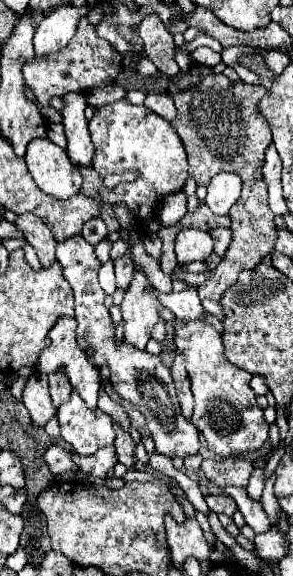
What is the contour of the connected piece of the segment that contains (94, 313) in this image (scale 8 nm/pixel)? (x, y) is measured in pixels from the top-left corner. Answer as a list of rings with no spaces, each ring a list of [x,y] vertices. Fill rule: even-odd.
[[[71,236],[65,242],[57,244],[57,252],[55,252],[57,260],[63,266],[63,276],[65,280],[71,284],[73,288],[73,296],[75,296],[75,320],[77,320],[77,344],[81,348],[93,348],[93,362],[97,366],[109,366],[109,380],[113,384],[113,388],[131,404],[139,406],[145,420],[147,420],[147,428],[151,433],[151,438],[155,442],[157,454],[163,456],[191,456],[199,452],[199,432],[197,428],[191,424],[189,418],[183,416],[177,394],[175,394],[175,384],[171,380],[169,368],[161,362],[159,356],[151,356],[145,350],[137,350],[133,346],[123,346],[123,342],[119,346],[115,346],[115,326],[111,322],[109,310],[103,306],[105,300],[105,292],[99,288],[97,282],[97,272],[101,268],[93,246],[87,244],[83,240],[83,236]]]

